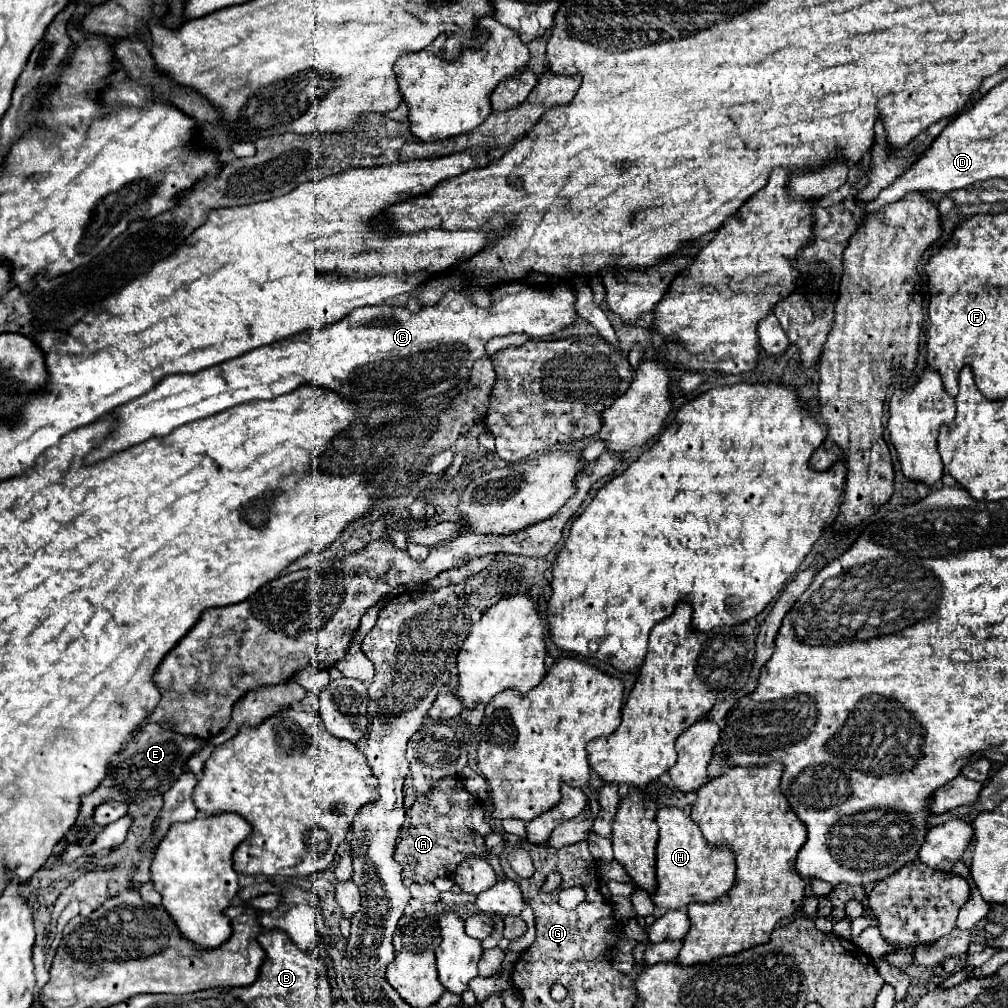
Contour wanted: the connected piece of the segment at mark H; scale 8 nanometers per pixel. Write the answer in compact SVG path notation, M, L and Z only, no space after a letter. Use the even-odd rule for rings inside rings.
M660 808L656 814L660 840L656 846L656 890L650 900L662 910L680 910L690 902L712 904L734 884L734 856L730 850L710 848L698 824L680 808Z

